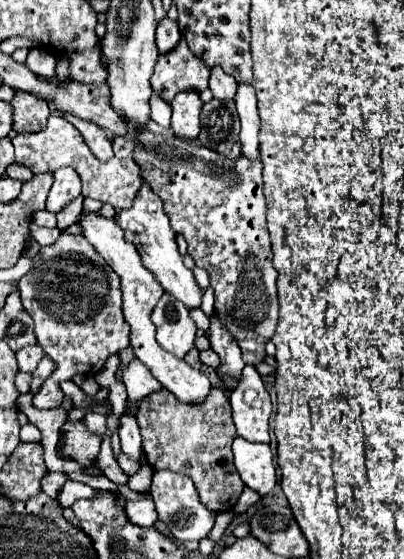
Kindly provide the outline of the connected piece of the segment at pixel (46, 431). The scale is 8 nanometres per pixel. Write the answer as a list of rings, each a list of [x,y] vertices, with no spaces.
[[[32,393],[20,395],[18,407],[20,407],[22,413],[28,415],[30,423],[40,429],[44,453],[48,453],[50,461],[52,461],[52,459],[60,459],[58,453],[56,453],[56,445],[58,445],[58,437],[60,437],[62,423],[66,421],[68,413],[66,413],[62,407],[50,409],[50,411],[38,411],[38,409],[32,405]]]

